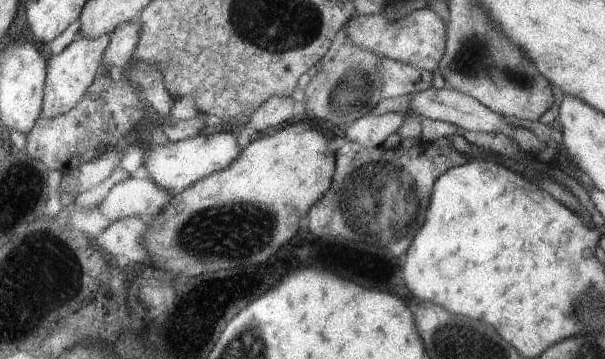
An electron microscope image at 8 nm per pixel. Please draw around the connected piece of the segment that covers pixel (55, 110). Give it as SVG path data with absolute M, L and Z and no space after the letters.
M108 34L96 39L82 37L72 42L60 55L51 57L45 79L42 116L53 118L67 114L80 103L94 78L101 73L103 57L110 42Z

